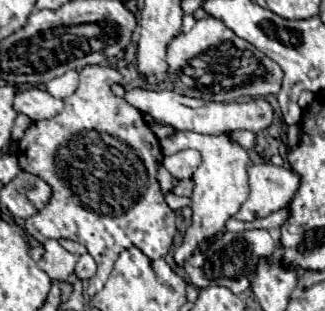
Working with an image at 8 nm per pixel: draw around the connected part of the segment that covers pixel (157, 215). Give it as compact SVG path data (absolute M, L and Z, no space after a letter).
M88 65L80 71L80 85L78 89L64 99L64 109L56 117L48 121L34 121L24 137L18 141L18 159L20 167L32 175L38 175L52 187L50 201L34 215L28 217L24 227L26 231L44 243L46 239L72 239L78 241L88 249L94 257L98 271L88 281L88 293L98 293L112 267L118 259L120 251L136 245L148 255L150 259L160 259L168 253L172 245L172 237L176 233L176 213L166 205L160 185L156 181L156 173L162 161L162 147L158 137L152 133L150 125L144 121L144 115L126 103L122 97L112 93L114 83L122 83L122 73L116 67L108 65Z

